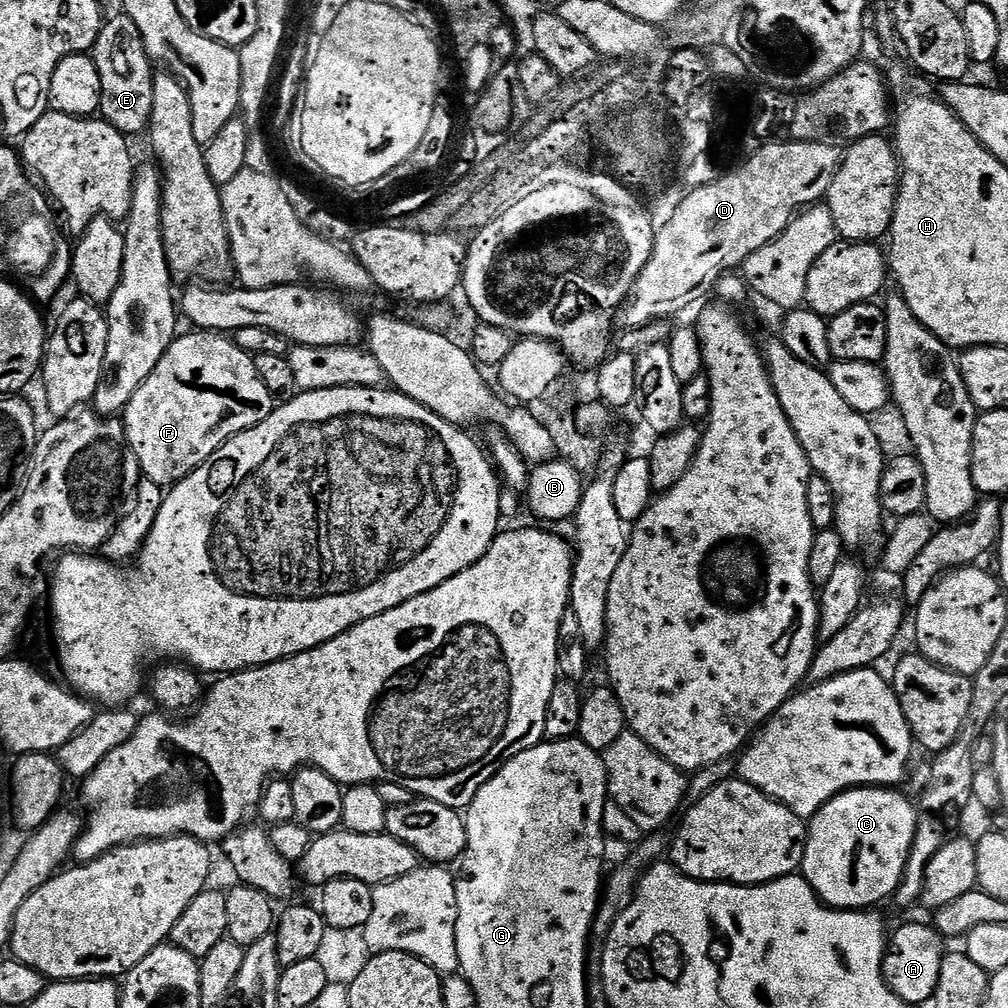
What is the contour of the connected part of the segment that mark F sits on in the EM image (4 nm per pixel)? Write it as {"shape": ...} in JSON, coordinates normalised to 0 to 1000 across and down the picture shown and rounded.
{"shape":[[[193,327],[187,333],[174,334],[152,369],[129,395],[121,416],[127,441],[133,446],[142,471],[166,486],[200,462],[225,437],[256,423],[271,404],[272,395],[256,371],[253,356],[240,348],[233,336],[217,329]]]}

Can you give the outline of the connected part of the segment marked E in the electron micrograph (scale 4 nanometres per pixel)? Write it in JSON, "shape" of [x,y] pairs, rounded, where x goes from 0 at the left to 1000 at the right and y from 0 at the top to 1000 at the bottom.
{"shape":[[[122,14],[108,20],[106,17],[89,55],[97,65],[97,77],[101,77],[98,114],[124,136],[146,132],[149,113],[153,109],[153,61],[145,50],[137,26]]]}

